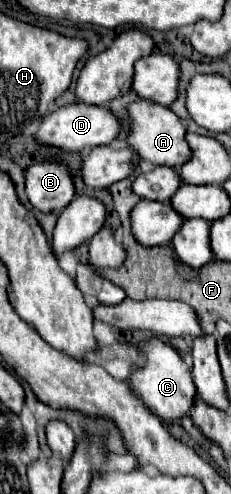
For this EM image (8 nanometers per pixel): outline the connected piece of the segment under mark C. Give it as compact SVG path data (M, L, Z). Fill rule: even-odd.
M156 338L150 340L148 344L144 344L142 350L146 352L146 362L144 362L142 368L138 368L132 374L132 378L130 378L132 388L140 394L144 404L150 410L154 410L162 420L178 422L180 418L188 416L190 408L194 406L196 386L194 386L194 380L192 380L192 372L188 370L188 366L184 364L180 354L172 346L156 340Z

